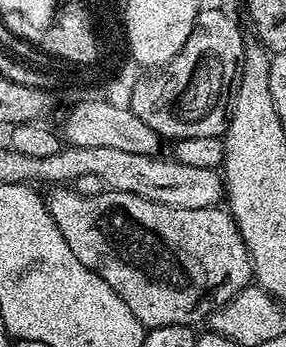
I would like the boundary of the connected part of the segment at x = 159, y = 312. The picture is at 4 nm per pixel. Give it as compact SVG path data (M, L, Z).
M54 186L49 190L51 190L50 196L45 197L46 208L52 214L60 234L64 234L64 242L68 242L72 254L76 254L76 258L80 258L80 262L84 262L84 266L88 266L88 270L92 270L97 276L104 278L104 282L108 282L108 286L112 286L112 290L116 290L116 294L120 294L124 306L128 306L128 310L132 310L132 314L136 314L136 318L142 324L142 327L147 330L160 326L172 326L173 324L197 325L197 320L205 321L210 313L228 303L240 290L251 287L254 270L249 251L242 241L236 221L225 207L178 209L176 206L149 201L148 198L138 197L134 193L99 190L93 194L83 194L74 186Z

